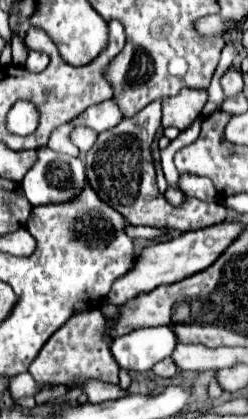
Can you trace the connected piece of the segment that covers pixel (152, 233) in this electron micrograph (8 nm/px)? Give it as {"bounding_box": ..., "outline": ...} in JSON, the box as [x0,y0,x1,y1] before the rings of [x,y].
{"bounding_box":[125,224,163,240],"outline":[[[131,224],[125,226],[125,232],[129,232],[129,236],[133,236],[133,240],[137,240],[137,238],[161,238],[161,234],[163,234],[163,230],[159,230],[159,228],[135,228]]]}

